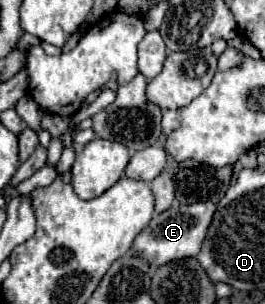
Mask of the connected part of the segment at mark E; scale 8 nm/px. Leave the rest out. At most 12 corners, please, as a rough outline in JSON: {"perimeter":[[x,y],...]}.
{"perimeter":[[211,200],[153,214],[133,250],[151,266],[197,256]]}

